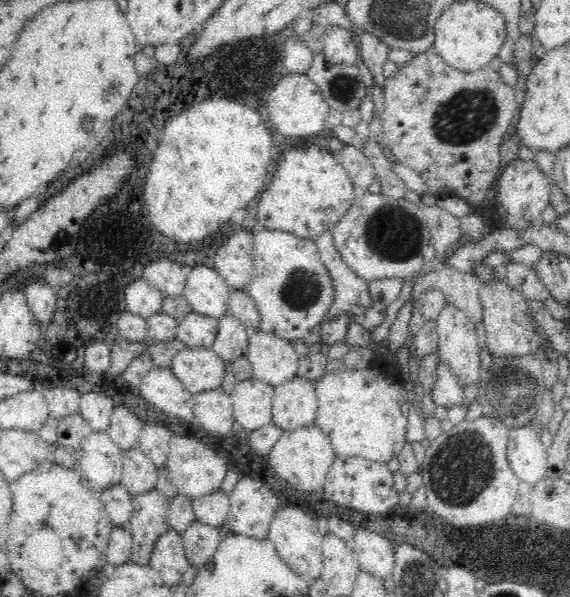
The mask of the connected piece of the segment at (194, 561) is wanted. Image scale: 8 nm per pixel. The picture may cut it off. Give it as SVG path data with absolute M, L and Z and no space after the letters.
M194 520L182 533L185 555L195 570L208 564L220 546L224 531Z

